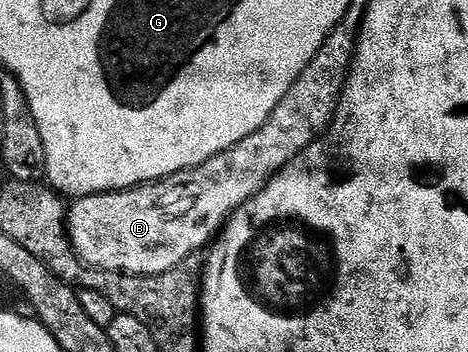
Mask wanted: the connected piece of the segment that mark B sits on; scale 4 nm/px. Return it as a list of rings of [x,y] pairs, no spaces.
[[[349,22],[342,23],[341,27],[326,40],[325,45],[321,47],[317,57],[309,64],[309,69],[297,79],[295,86],[290,90],[289,95],[285,97],[284,102],[273,111],[273,116],[270,118],[269,123],[255,134],[243,138],[243,142],[239,142],[231,150],[227,150],[223,154],[211,158],[207,163],[201,164],[198,168],[188,168],[185,172],[177,172],[173,176],[168,176],[162,180],[155,180],[152,184],[138,184],[135,188],[124,188],[122,192],[97,192],[93,196],[81,196],[80,198],[77,198],[77,201],[75,201],[74,204],[71,204],[71,207],[68,209],[67,223],[69,225],[69,235],[72,239],[72,245],[76,249],[77,254],[84,260],[84,263],[97,270],[120,272],[126,276],[158,276],[164,272],[170,272],[172,268],[180,268],[182,264],[186,263],[190,258],[193,258],[189,256],[195,255],[201,247],[204,249],[206,245],[220,233],[221,229],[225,227],[226,222],[234,212],[239,211],[239,209],[241,209],[255,193],[262,192],[265,187],[269,185],[269,181],[272,180],[277,173],[290,167],[290,165],[300,157],[297,156],[300,152],[307,151],[308,148],[332,126],[333,119],[337,116],[337,107],[339,107],[340,104],[342,107],[343,97],[346,95],[347,85],[350,82],[351,73],[355,68],[358,41],[358,29],[353,29],[352,26],[349,25]]]

